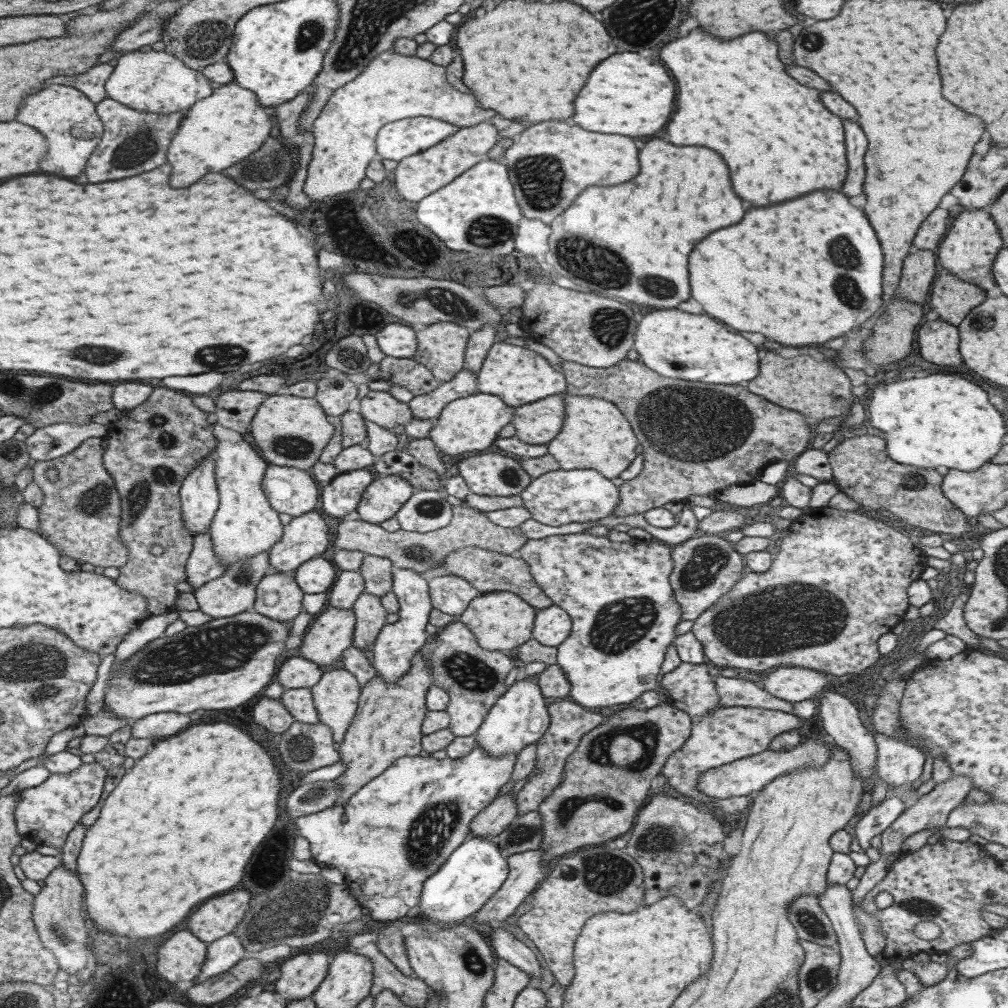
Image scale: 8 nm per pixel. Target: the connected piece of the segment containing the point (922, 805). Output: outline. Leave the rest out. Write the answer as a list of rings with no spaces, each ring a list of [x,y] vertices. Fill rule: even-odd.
[[[951,775],[945,781],[937,783],[933,789],[920,797],[917,797],[916,803],[906,808],[883,832],[880,832],[881,855],[889,852],[900,851],[901,843],[905,837],[922,830],[935,829],[942,827],[947,820],[947,815],[951,809],[957,807],[961,801],[967,799],[968,792],[973,788],[971,779],[967,775]]]

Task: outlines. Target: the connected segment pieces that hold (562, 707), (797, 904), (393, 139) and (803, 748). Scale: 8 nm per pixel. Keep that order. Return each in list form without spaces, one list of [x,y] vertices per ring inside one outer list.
[[[561,700],[560,702],[549,701],[547,712],[549,712],[548,727],[536,742],[535,767],[533,767],[535,775],[531,775],[531,779],[527,780],[515,793],[517,817],[538,808],[541,800],[559,784],[566,760],[577,747],[579,739],[586,732],[605,722],[605,716],[602,717],[598,712],[581,708],[578,704],[567,700]]]
[[[797,896],[787,905],[787,920],[795,928],[797,939],[838,948],[830,920],[821,910],[816,896]]]
[[[433,117],[399,119],[384,124],[377,132],[376,155],[380,159],[399,162],[439,144],[457,129],[454,124]]]
[[[821,735],[816,740],[807,740],[787,751],[772,752],[767,749],[760,754],[703,771],[701,775],[697,775],[697,790],[709,798],[719,800],[733,796],[748,796],[749,793],[760,791],[765,784],[779,775],[789,774],[789,771],[797,771],[803,767],[819,767],[826,764],[830,754],[830,744],[830,737]]]

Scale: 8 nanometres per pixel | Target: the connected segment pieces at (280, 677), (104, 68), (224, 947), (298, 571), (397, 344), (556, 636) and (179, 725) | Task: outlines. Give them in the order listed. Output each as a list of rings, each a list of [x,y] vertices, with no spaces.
[[[285,655],[277,665],[275,682],[285,689],[307,688],[311,690],[322,676],[322,669],[299,656]]]
[[[107,63],[93,65],[87,71],[76,75],[57,75],[41,83],[41,90],[49,84],[68,86],[82,92],[91,102],[97,103],[106,97],[104,89],[105,81],[111,74],[112,66]]]
[[[229,933],[222,942],[206,945],[206,954],[199,974],[191,980],[199,983],[210,976],[215,976],[233,964],[237,964],[245,956],[245,949],[234,933]]]
[[[317,556],[306,560],[291,573],[301,592],[305,594],[317,594],[325,592],[333,584],[335,566]]]
[[[387,324],[378,330],[374,337],[377,347],[387,356],[393,358],[411,358],[416,350],[416,338],[411,326],[403,324]]]
[[[552,604],[535,610],[530,636],[543,646],[557,647],[569,635],[570,629],[569,616],[561,607]]]
[[[157,712],[131,723],[129,738],[170,737],[183,730],[185,717],[177,712]]]

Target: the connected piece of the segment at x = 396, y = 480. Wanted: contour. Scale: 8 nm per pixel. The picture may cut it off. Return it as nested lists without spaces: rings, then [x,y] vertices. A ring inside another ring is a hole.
[[[401,476],[375,477],[362,492],[353,517],[378,525],[393,517],[414,491],[411,483]]]

